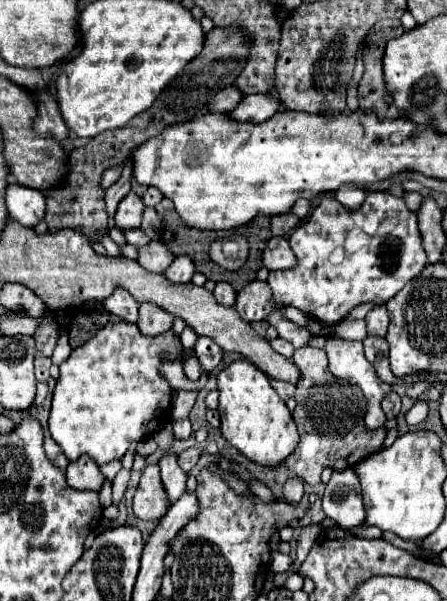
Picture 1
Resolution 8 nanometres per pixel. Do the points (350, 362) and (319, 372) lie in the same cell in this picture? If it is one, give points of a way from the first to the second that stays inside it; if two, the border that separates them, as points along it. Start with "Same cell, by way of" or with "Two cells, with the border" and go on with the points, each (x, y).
Two cells, with the border (324, 349), (328, 357), (328, 366), (331, 373), (338, 378), (339, 382), (350, 382), (350, 384), (359, 386), (367, 398)

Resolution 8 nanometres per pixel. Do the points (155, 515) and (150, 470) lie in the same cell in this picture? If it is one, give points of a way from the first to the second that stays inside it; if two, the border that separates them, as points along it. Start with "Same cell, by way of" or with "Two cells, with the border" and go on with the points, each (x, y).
Same cell, by way of (158, 492)

